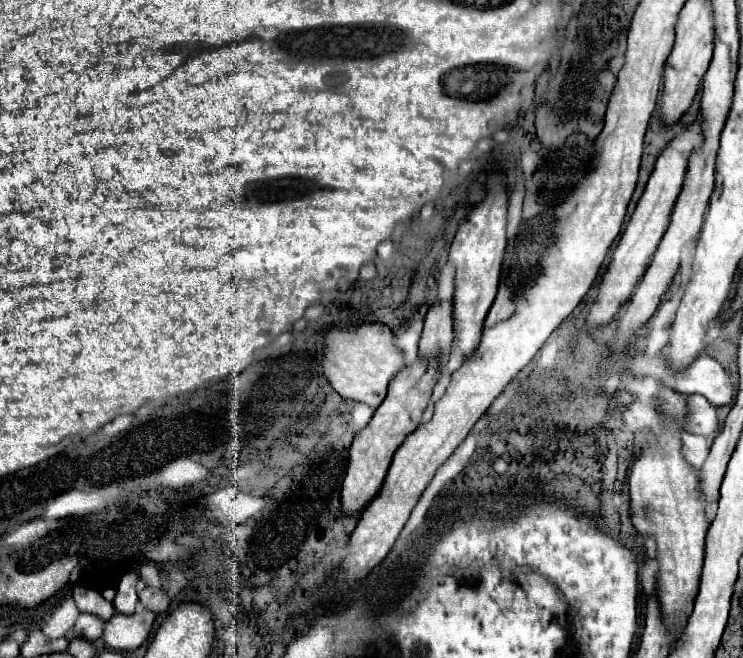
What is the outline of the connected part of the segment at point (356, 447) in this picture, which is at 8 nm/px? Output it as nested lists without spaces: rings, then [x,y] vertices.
[[[417,358],[415,364],[403,368],[389,382],[387,398],[375,410],[371,422],[355,436],[355,440],[349,448],[349,466],[347,466],[347,474],[345,474],[343,486],[341,486],[341,510],[345,514],[361,512],[379,494],[395,450],[405,442],[405,438],[411,432],[417,430],[421,414],[429,404],[431,390],[433,390],[437,380],[439,380],[437,362],[435,360],[427,362],[427,360]]]

